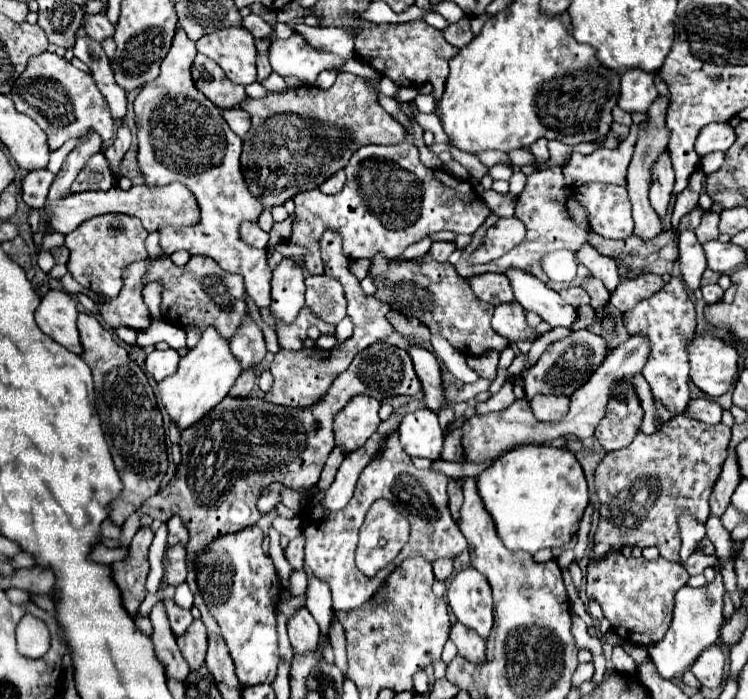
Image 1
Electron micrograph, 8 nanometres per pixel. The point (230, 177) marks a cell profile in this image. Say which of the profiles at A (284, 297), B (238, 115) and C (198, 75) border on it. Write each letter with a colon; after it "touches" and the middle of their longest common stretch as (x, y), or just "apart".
A: touches (271, 289)
B: touches (228, 125)
C: touches (198, 89)

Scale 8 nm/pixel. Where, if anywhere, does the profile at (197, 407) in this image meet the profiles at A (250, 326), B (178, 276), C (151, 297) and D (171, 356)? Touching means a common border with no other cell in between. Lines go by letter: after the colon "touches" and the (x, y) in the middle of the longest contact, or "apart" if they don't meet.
A: touches (235, 355)
B: touches (205, 329)
C: apart
D: touches (173, 373)

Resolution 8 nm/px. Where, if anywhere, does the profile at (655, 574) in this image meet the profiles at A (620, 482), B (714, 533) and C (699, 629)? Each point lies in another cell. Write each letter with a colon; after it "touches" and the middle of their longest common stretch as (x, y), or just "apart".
A: touches (605, 555)
B: apart
C: touches (671, 619)

